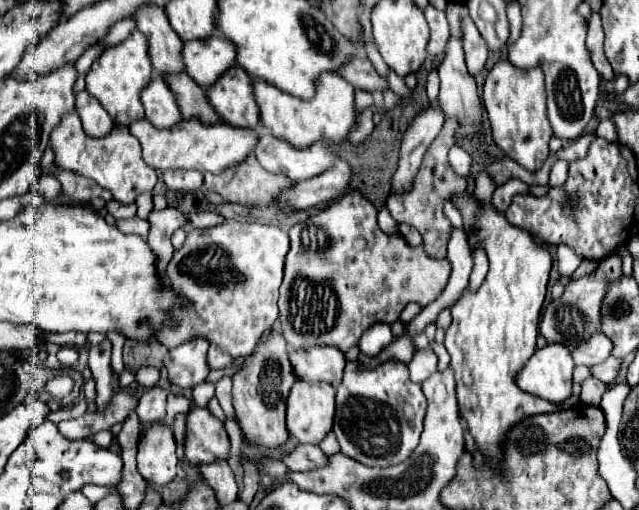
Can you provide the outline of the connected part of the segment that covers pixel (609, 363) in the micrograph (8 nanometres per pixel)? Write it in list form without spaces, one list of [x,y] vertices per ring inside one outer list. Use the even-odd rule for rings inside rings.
[[[610,356],[608,360],[604,360],[604,364],[598,364],[596,368],[590,368],[590,370],[592,370],[592,376],[596,376],[598,380],[602,380],[606,384],[614,384],[618,370],[620,370],[620,360]]]

